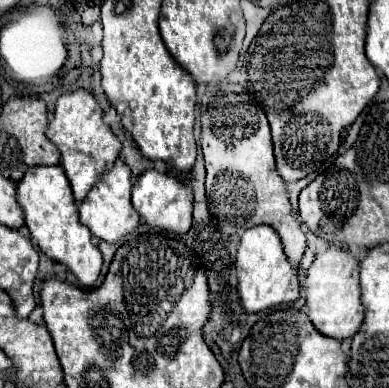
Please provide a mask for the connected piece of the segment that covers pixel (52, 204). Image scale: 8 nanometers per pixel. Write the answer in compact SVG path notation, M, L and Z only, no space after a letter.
M33 166L17 182L17 198L25 212L25 224L31 238L51 260L65 264L79 280L81 286L89 288L95 284L101 272L103 256L93 244L93 236L87 226L79 222L77 204L69 186L69 180L61 166Z

